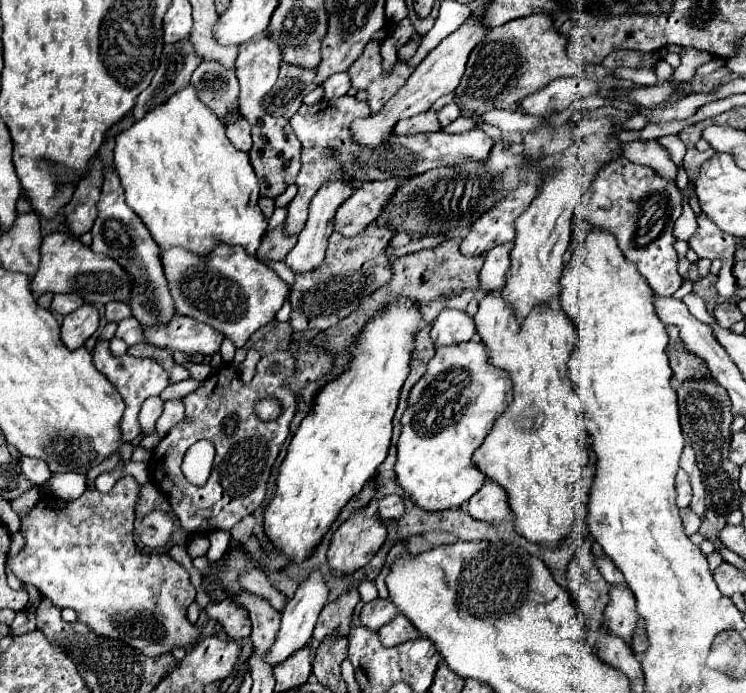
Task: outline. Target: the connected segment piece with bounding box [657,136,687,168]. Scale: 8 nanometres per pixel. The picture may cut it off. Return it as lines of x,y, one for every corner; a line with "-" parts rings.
663,136
657,140
671,156
671,160
675,162
677,168
683,168
683,156
685,156
685,144
679,140
679,136

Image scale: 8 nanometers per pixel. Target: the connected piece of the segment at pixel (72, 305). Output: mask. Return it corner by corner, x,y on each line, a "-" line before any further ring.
63,294
63,296
55,296
55,298
53,298
51,310
67,316
67,314
71,314
73,310
77,310
79,306
83,306
83,298
75,296
75,294

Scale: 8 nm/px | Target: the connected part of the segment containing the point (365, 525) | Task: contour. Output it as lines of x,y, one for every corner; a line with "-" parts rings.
357,510
333,534
333,540
331,540
331,546
327,552
327,564
329,564
331,574
335,574
337,578
343,578
343,576
349,576
349,574
361,570
363,566
367,566
369,560
375,556
375,552
385,542
385,536
387,536
387,530
381,524
379,516
369,516
365,510

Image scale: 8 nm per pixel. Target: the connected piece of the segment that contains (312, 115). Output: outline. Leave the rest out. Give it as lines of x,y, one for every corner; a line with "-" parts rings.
343,96
337,100
321,100
313,106
301,106
299,112
289,120
295,130
295,136
303,144
301,150
303,166
297,176
299,192
287,206
287,234
299,234
303,230
311,196
315,196
315,192
323,186
323,180
327,180
331,172
339,172
339,168
347,168
347,166
351,168
351,156
355,154
355,144
351,144
349,124
351,120
365,118
369,114
371,110
367,102
361,102
353,96

